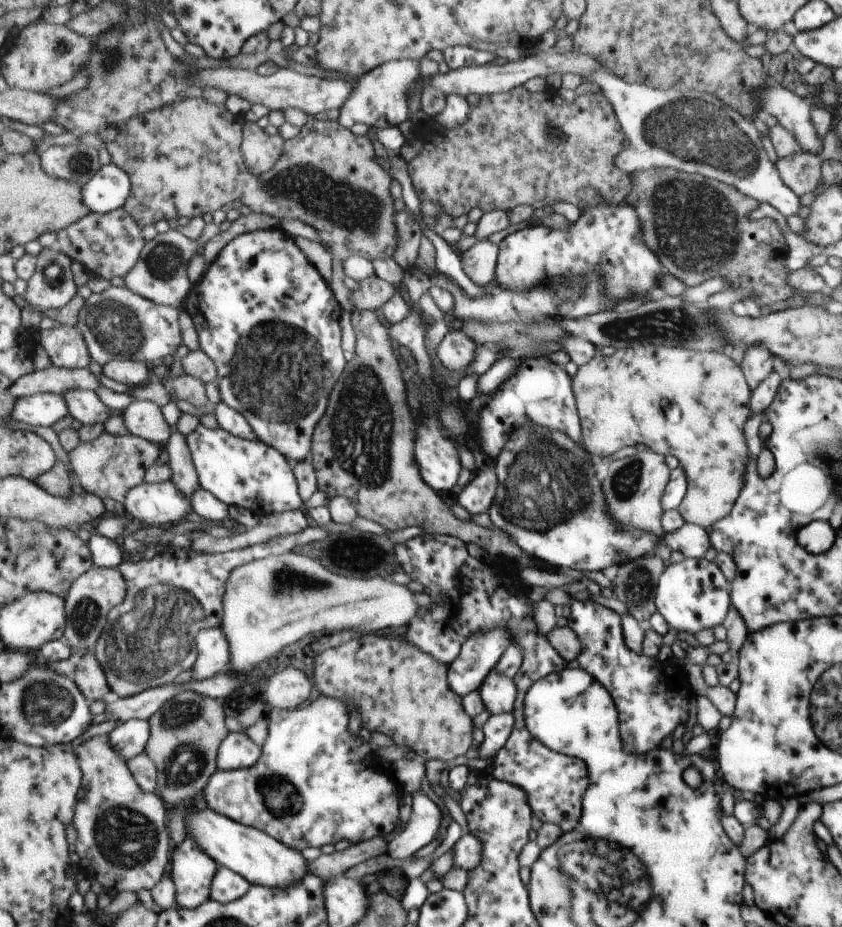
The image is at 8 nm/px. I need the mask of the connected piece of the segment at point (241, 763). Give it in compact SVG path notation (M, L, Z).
M243 731L229 733L218 752L218 770L237 770L255 766L263 748Z

